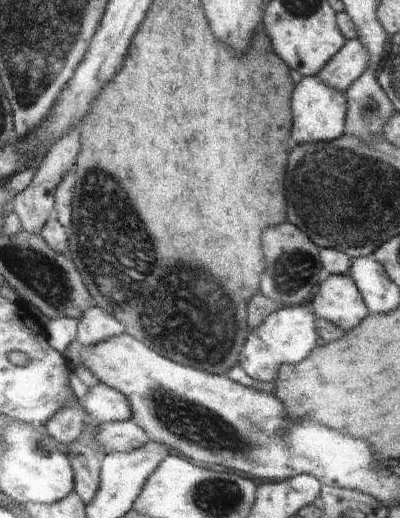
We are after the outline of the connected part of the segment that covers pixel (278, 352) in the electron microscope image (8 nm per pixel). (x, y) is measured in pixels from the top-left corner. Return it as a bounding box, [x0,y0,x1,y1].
[240,302,318,382]

